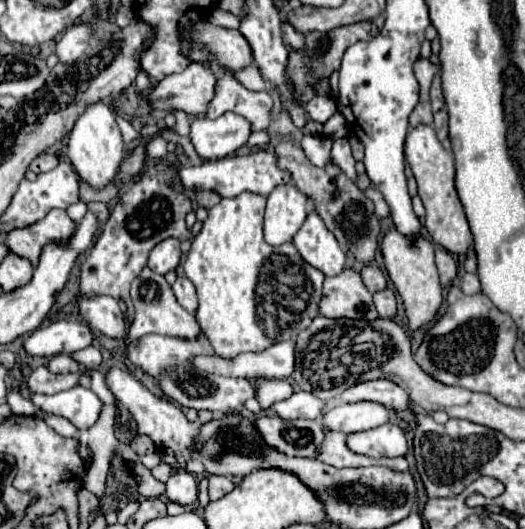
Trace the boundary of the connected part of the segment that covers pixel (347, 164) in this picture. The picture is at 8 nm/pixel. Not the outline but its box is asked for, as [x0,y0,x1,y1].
[331,138,357,180]

